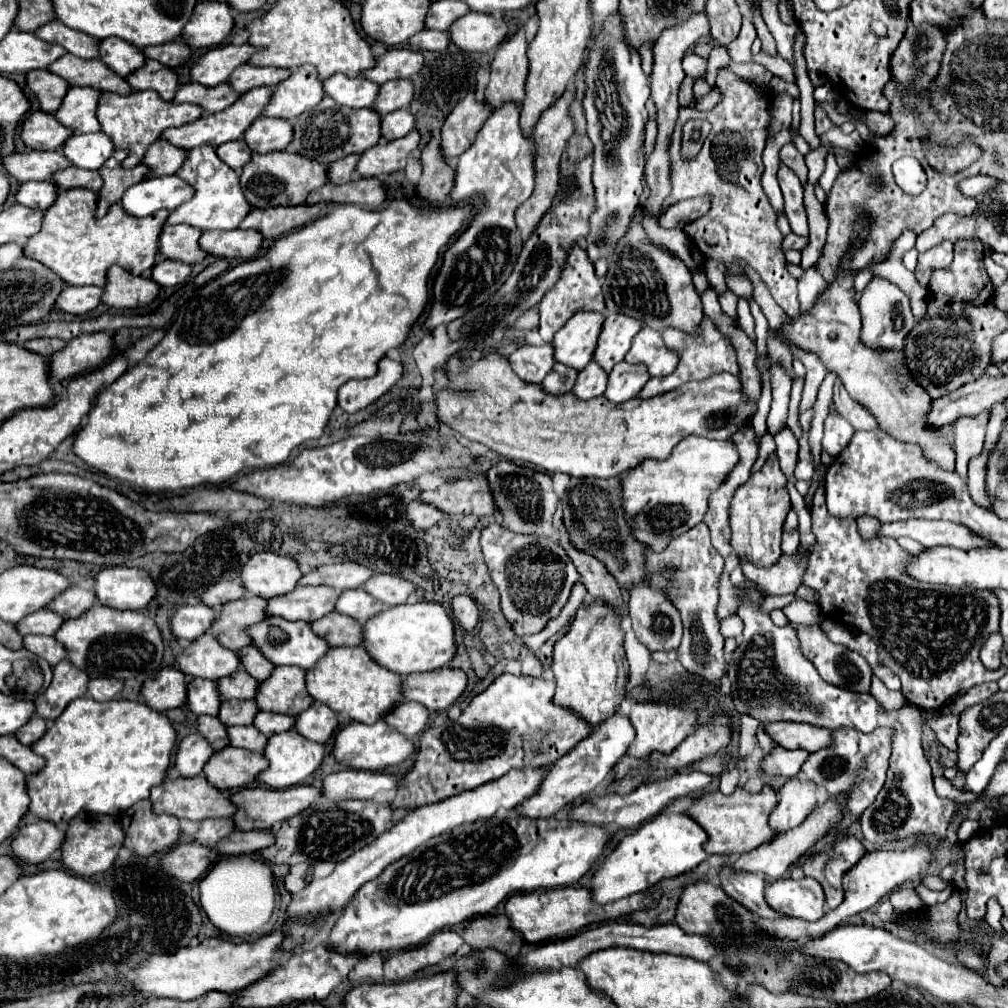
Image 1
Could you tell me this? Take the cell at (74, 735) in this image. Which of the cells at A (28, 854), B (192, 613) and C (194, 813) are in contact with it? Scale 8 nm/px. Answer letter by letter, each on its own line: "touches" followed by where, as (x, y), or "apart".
A: touches (51, 823)
B: apart
C: touches (157, 785)

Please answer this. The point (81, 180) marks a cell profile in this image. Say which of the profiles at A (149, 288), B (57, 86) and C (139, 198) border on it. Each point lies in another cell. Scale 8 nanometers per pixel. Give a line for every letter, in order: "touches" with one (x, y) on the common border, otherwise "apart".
A: apart
B: apart
C: apart

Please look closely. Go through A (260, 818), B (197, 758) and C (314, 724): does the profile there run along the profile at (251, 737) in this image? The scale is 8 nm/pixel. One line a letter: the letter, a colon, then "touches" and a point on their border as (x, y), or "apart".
A: apart
B: apart
C: apart

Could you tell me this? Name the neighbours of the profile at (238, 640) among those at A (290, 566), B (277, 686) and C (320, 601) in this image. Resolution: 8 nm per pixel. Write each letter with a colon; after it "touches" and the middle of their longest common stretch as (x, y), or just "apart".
A: touches (257, 596)
B: apart
C: touches (265, 608)

